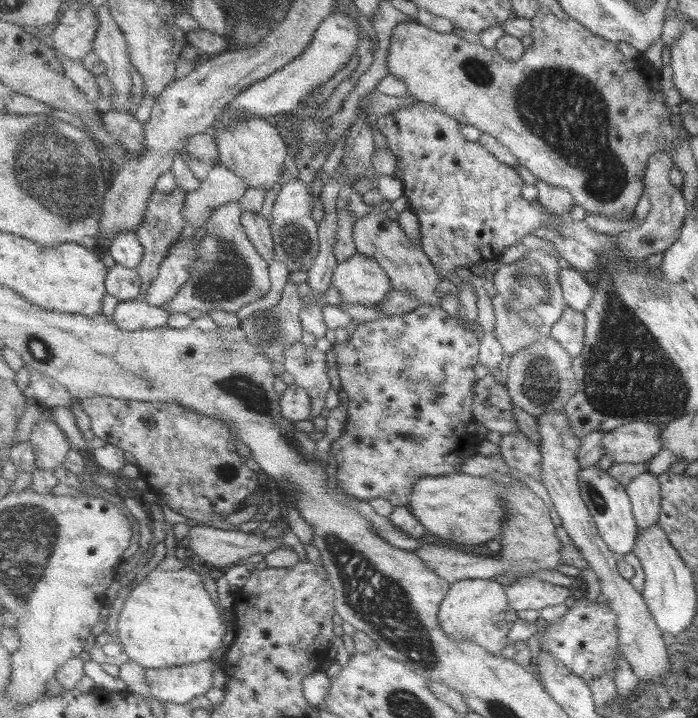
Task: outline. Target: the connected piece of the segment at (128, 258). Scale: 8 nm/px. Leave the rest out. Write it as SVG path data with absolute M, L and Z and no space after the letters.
M136 230L117 234L109 243L109 250L117 263L137 269L144 260L146 247Z

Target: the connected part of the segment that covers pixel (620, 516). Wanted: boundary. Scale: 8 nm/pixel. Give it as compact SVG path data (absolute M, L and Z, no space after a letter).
M598 465L580 469L580 486L582 495L603 541L614 551L618 558L633 552L638 536L638 524L635 522L634 507L625 488L614 479L608 471L601 470Z

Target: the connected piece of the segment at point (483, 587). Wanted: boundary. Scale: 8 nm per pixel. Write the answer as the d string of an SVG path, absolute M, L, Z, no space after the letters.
M464 579L454 583L439 615L443 627L456 642L474 641L497 655L502 655L513 641L511 630L520 619L518 611L511 605L507 586L496 579Z

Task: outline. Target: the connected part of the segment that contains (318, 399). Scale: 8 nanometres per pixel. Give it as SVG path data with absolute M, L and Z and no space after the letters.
M302 340L286 350L285 359L287 370L294 377L296 384L300 384L300 388L308 390L308 394L312 397L312 417L310 418L310 422L312 422L314 418L321 416L324 409L327 409L326 401L332 391L332 380L328 374L328 354L326 351L318 350L316 346L308 346Z

